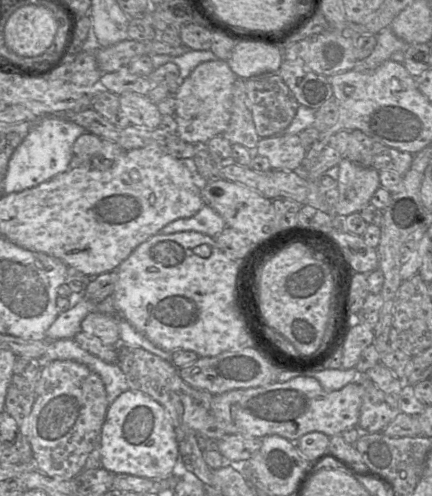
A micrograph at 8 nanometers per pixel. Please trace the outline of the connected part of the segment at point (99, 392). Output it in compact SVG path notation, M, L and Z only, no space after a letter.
M54 360L40 371L31 411L33 463L50 477L74 479L89 454L100 447L100 435L109 402L104 383L86 365L72 360Z

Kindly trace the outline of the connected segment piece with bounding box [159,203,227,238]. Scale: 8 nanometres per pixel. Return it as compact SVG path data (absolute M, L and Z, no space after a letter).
M205 203L192 217L174 220L164 226L159 233L172 234L184 231L196 231L215 238L226 226L223 218Z

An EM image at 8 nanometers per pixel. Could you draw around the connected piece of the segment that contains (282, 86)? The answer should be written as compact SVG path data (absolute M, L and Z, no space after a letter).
M278 73L238 81L244 84L244 103L251 111L257 134L264 138L284 132L300 104Z

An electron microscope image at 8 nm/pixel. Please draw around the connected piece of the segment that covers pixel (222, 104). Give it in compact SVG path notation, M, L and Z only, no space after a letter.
M216 59L200 63L179 86L175 96L175 134L185 142L203 142L223 135L231 118L233 87L237 76L227 61Z

